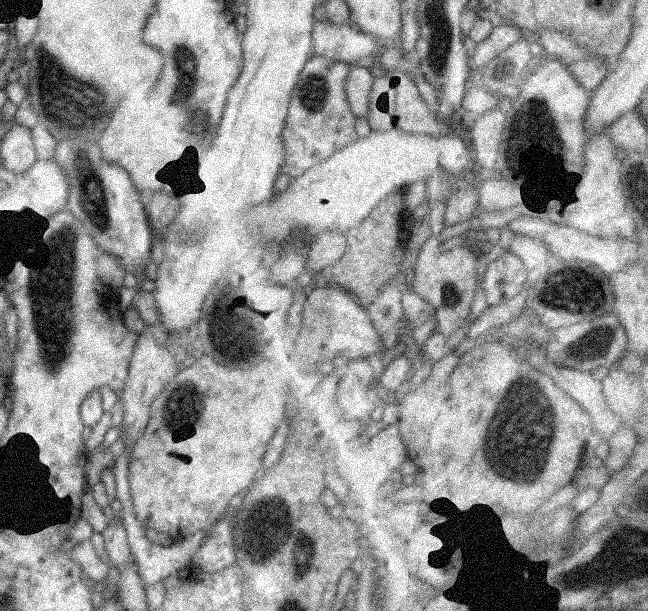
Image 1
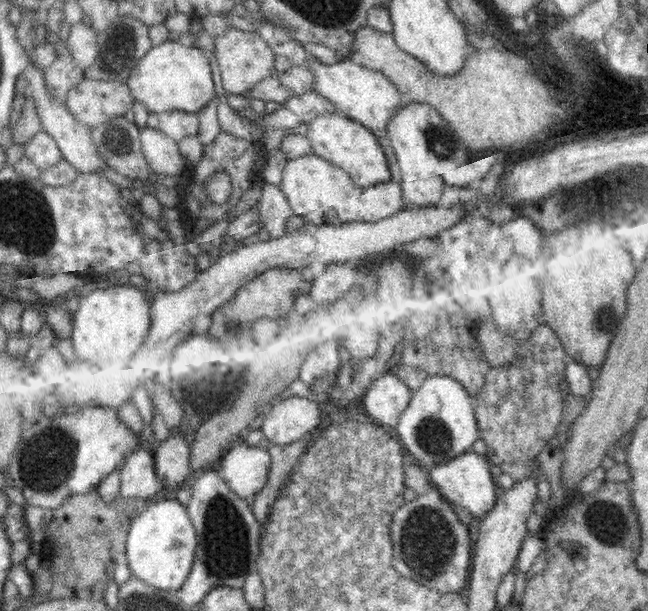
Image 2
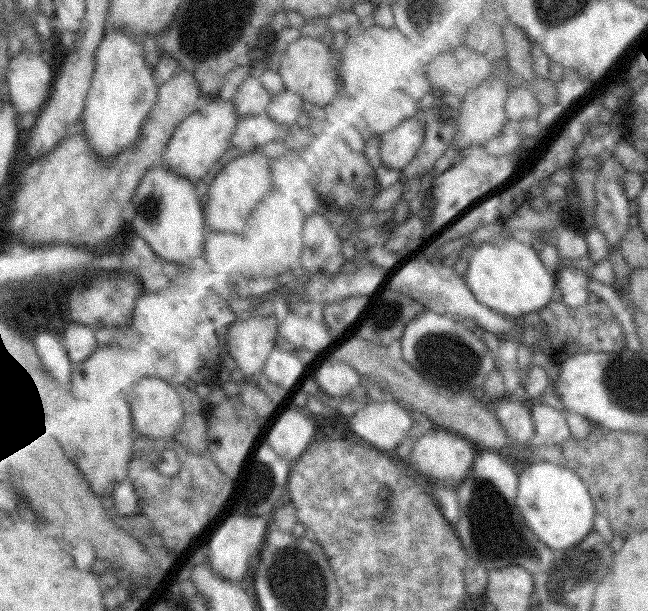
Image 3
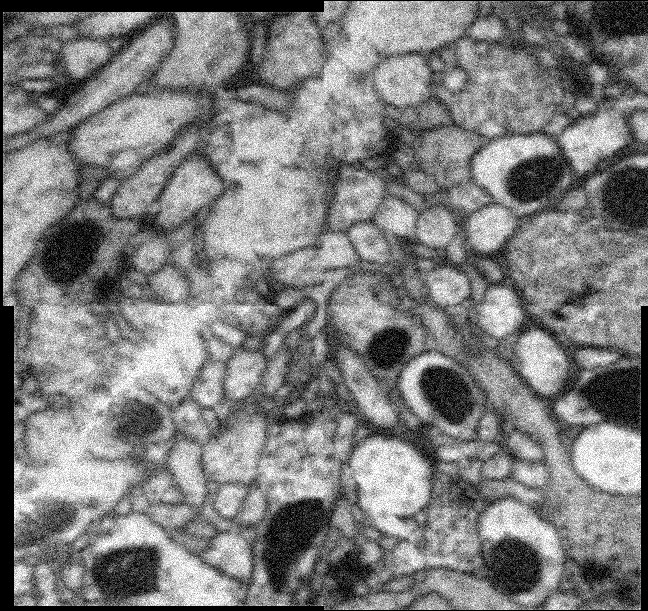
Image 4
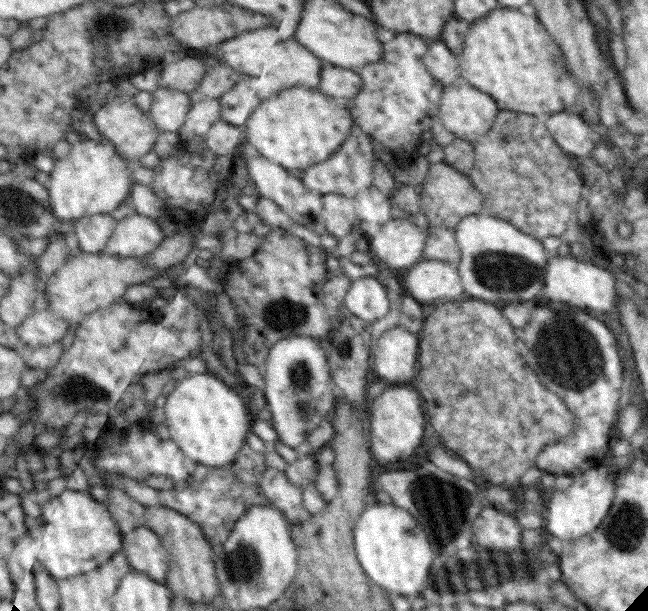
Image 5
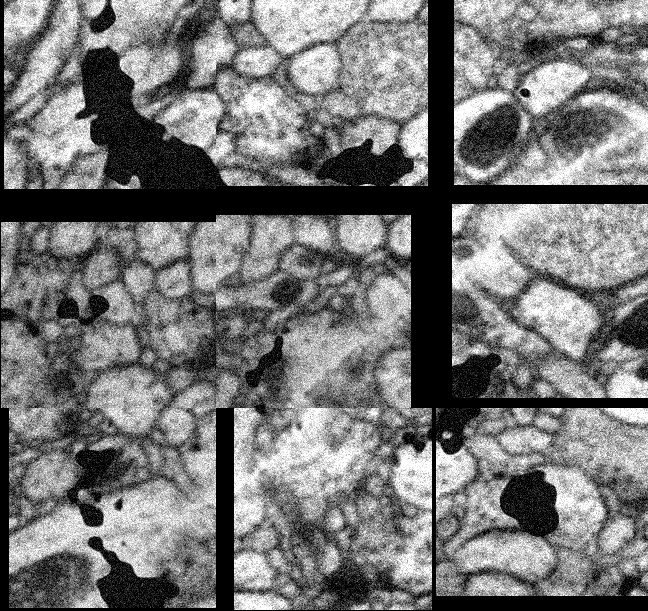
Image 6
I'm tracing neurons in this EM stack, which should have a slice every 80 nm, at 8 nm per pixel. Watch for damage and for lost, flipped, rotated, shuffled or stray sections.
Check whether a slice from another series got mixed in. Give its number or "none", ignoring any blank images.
1

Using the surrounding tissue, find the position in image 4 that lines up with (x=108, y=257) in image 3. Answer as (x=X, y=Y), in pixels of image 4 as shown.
(x=256, y=64)

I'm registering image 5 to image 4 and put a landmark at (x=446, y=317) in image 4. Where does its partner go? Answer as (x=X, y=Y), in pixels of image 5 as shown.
(x=348, y=327)

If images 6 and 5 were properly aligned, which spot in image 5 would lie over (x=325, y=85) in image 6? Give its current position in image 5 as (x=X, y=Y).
(x=466, y=129)

